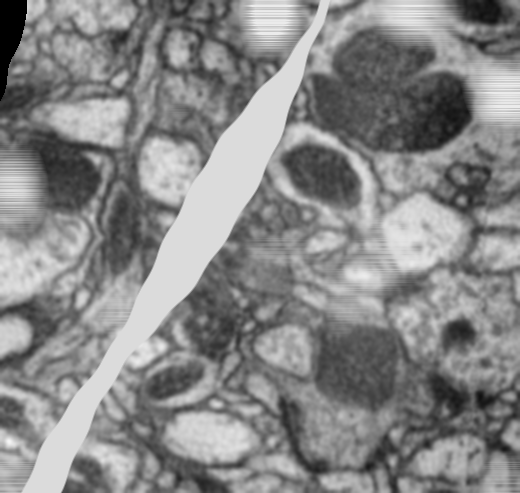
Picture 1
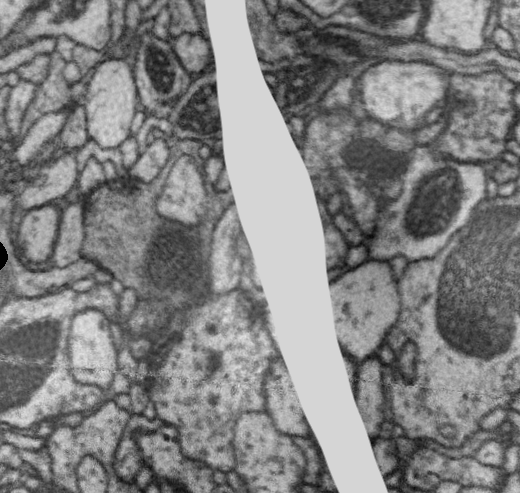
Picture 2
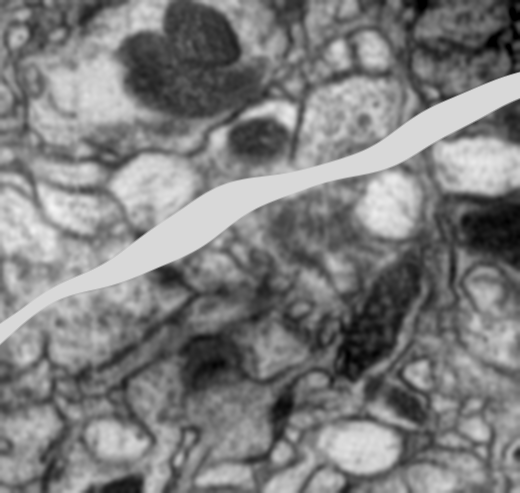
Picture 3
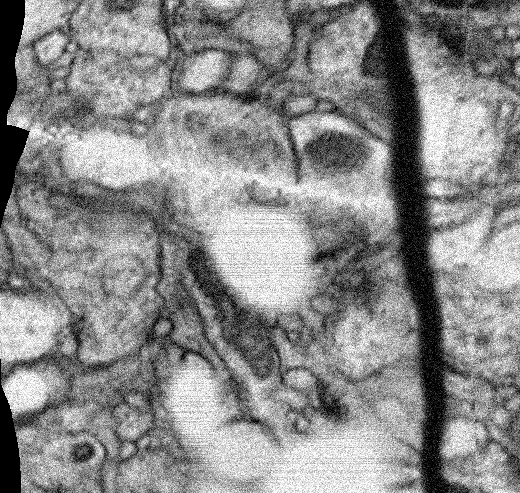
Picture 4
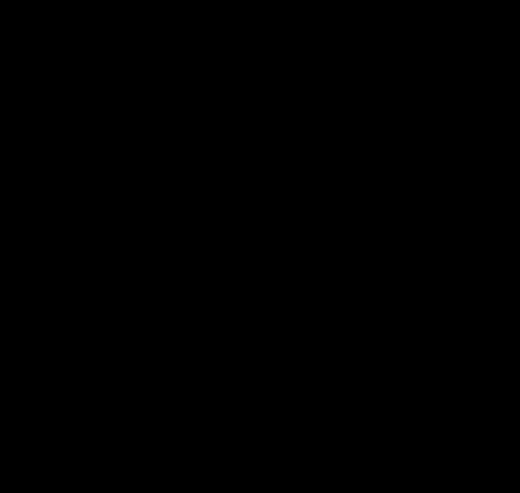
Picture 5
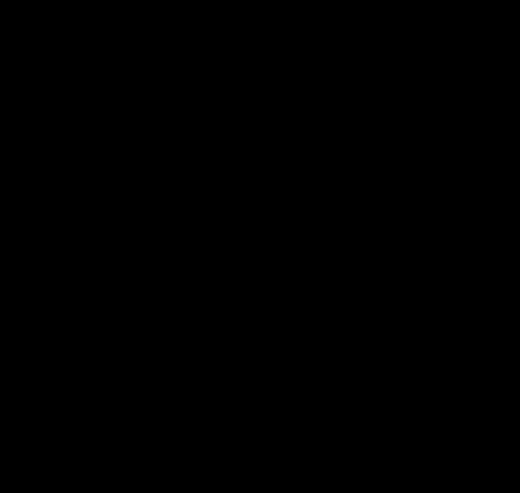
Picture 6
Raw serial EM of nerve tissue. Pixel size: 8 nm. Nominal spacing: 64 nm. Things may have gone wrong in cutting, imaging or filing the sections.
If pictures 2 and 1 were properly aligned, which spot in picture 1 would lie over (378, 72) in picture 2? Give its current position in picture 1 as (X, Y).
(144, 187)

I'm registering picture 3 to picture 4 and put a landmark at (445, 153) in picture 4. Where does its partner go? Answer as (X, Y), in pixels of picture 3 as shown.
(78, 116)

